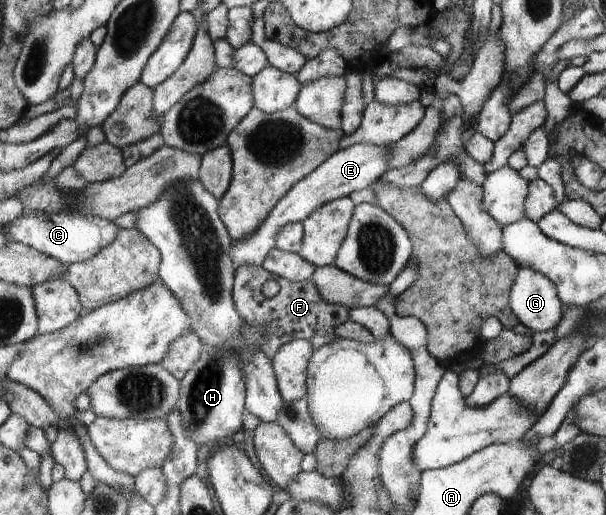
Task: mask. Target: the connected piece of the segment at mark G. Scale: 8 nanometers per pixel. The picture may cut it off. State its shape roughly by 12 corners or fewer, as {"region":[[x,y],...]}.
{"region":[[521,268],[511,307],[533,334],[560,324],[557,285]]}

